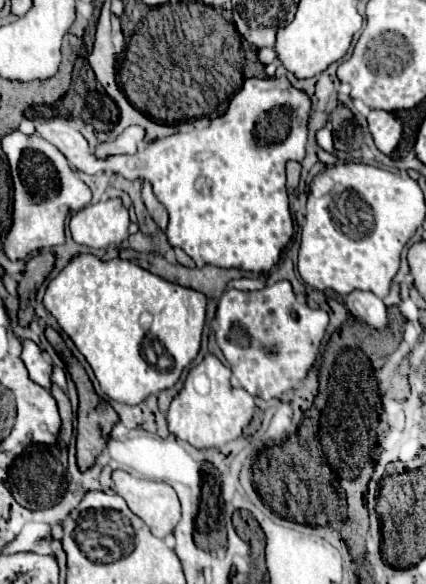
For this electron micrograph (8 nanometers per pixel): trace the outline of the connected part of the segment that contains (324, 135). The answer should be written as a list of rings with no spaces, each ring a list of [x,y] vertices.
[[[324,126],[316,132],[316,140],[318,144],[326,150],[326,152],[334,152],[334,146],[332,146],[332,132],[330,132],[330,126]]]

